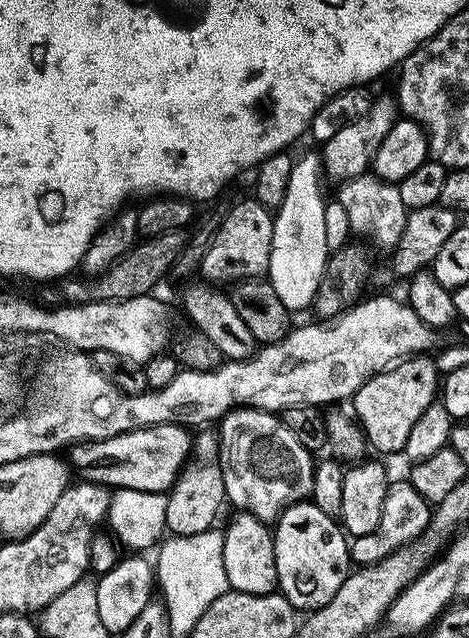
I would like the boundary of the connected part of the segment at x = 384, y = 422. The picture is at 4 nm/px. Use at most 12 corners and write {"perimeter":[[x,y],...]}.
{"perimeter":[[417,353],[373,375],[351,406],[365,441],[404,452],[439,395],[438,364]]}

